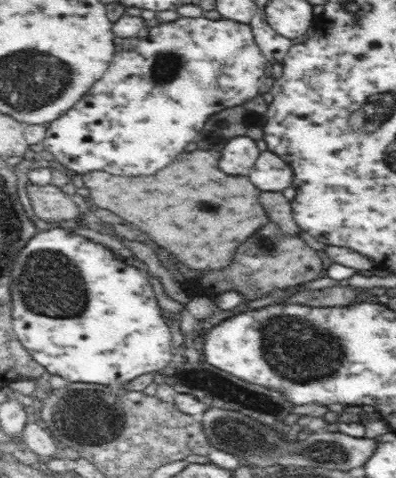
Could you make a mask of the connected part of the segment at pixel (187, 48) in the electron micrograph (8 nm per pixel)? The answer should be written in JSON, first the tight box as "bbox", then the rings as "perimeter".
{"bbox":[42,18,270,176],"perimeter":[[[178,18],[175,22],[167,22],[167,24],[159,24],[155,28],[151,28],[149,32],[145,32],[145,36],[149,34],[147,40],[141,40],[134,50],[131,52],[119,52],[113,56],[107,72],[103,74],[103,78],[94,83],[91,92],[87,92],[82,96],[73,108],[61,115],[57,120],[49,123],[49,128],[46,128],[46,139],[42,145],[44,150],[51,152],[56,159],[57,164],[61,164],[65,169],[85,174],[91,170],[103,170],[109,174],[117,174],[117,176],[151,176],[157,170],[165,168],[167,164],[173,162],[175,156],[179,156],[185,146],[189,142],[195,142],[199,130],[205,126],[205,118],[212,114],[217,114],[225,108],[239,106],[255,96],[259,95],[259,88],[265,84],[265,80],[269,75],[270,65],[268,60],[263,56],[260,47],[254,40],[254,35],[251,34],[250,25],[234,20],[207,20],[207,18]]]}

